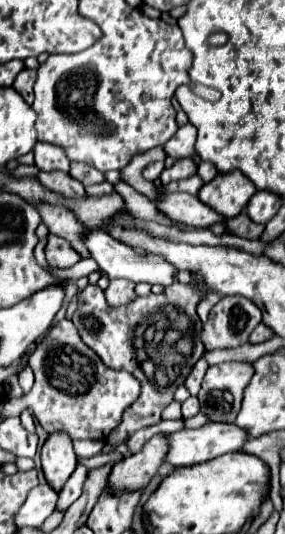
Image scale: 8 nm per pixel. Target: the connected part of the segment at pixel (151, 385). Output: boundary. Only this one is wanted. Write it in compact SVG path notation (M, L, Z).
M195 278L195 284L191 286L175 282L161 294L135 298L123 308L111 308L99 286L89 284L79 292L79 308L71 320L79 330L81 340L97 352L105 366L127 370L141 382L141 396L127 408L123 422L113 430L111 444L121 444L125 436L131 436L145 426L159 424L163 408L173 400L173 392L185 382L195 362L203 356L201 320L195 312L203 290L205 284L199 278Z

